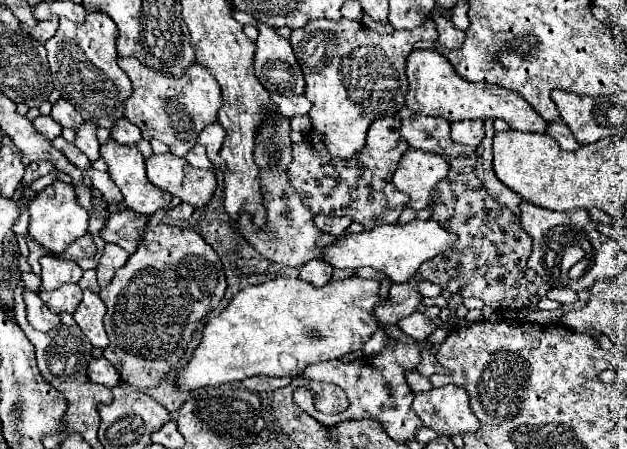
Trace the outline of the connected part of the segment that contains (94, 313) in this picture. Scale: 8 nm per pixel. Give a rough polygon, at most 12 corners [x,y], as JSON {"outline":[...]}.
{"outline":[[84,290],[74,320],[92,346],[108,346],[102,324],[106,306],[100,296]]}

